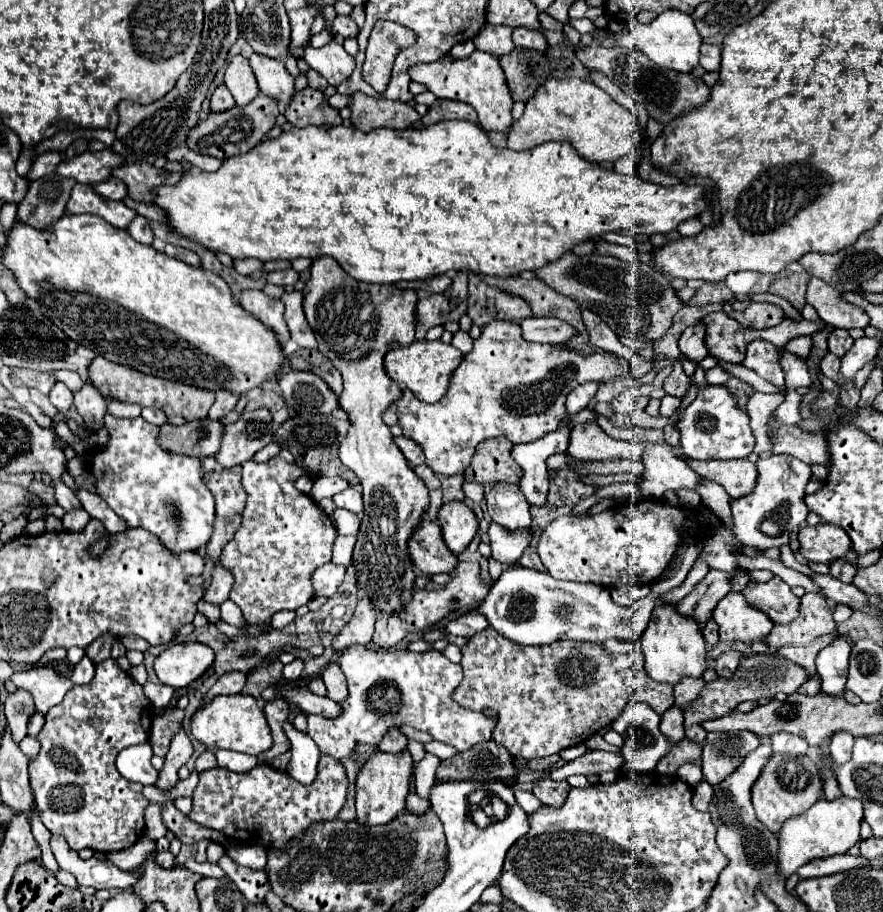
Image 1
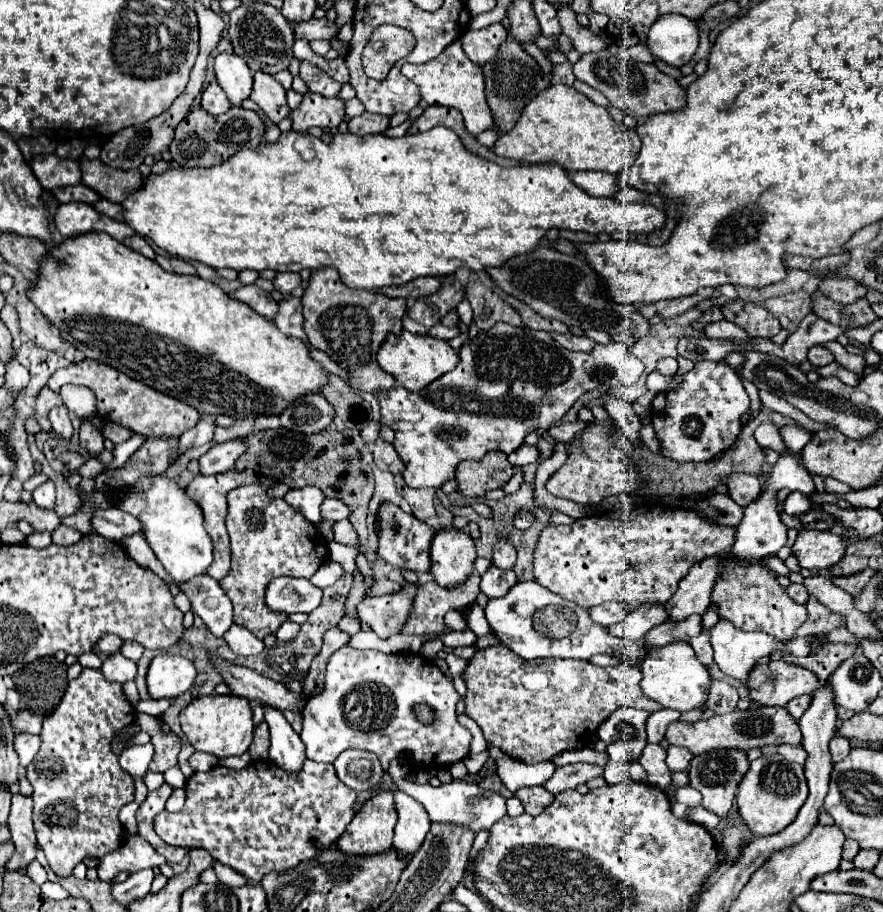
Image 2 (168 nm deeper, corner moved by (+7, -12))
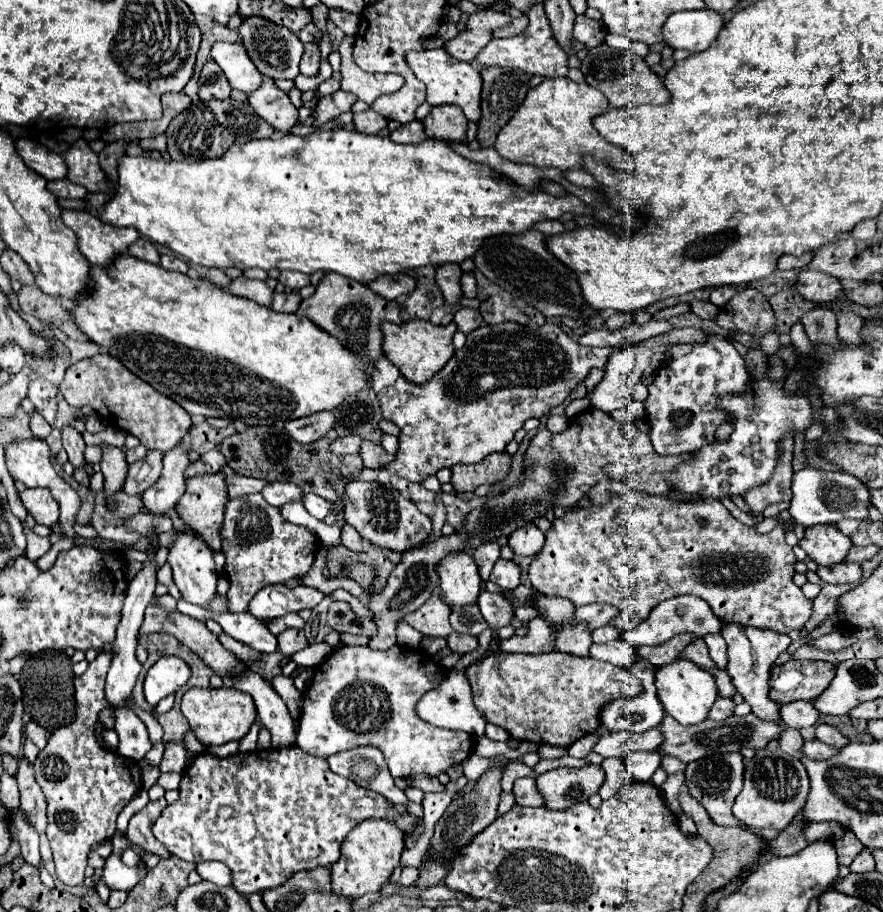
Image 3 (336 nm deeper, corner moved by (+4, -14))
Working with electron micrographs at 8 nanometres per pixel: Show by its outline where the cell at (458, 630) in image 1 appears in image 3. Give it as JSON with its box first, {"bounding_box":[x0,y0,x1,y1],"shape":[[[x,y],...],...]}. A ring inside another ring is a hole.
{"bounding_box":[447,632,477,654],"shape":[[[451,632],[447,636],[447,644],[453,652],[457,654],[467,654],[467,652],[473,652],[477,648],[477,638],[475,636],[469,636],[469,634],[459,634],[459,632]]]}

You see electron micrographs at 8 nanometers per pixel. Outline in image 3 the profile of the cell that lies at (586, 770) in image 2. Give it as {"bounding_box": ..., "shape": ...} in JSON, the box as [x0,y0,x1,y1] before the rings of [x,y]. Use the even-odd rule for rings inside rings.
{"bounding_box":[537,764,603,808],"shape":[[[585,764],[581,768],[557,768],[537,776],[537,790],[545,796],[545,808],[569,808],[585,802],[603,784],[601,766]]]}

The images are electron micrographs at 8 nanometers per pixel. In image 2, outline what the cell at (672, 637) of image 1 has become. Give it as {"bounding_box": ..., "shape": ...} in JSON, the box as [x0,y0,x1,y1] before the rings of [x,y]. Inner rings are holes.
{"bounding_box":[642,642,710,712],"shape":[[[674,642],[672,646],[648,650],[644,662],[642,662],[642,690],[648,698],[656,700],[664,708],[672,708],[678,712],[688,712],[694,708],[700,708],[708,700],[710,690],[710,674],[704,664],[698,662],[694,656],[694,650],[688,642]]]}

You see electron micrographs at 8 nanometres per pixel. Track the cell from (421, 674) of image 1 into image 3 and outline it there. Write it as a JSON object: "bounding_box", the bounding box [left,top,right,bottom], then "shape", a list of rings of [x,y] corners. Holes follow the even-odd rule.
{"bounding_box":[297,646,473,778],"shape":[[[369,646],[339,648],[321,666],[315,668],[313,682],[303,696],[305,704],[299,718],[297,746],[303,748],[303,752],[319,758],[327,758],[349,748],[375,746],[383,752],[393,778],[409,778],[413,774],[439,776],[449,766],[461,764],[473,750],[471,734],[431,726],[419,720],[419,716],[415,714],[417,700],[423,694],[427,694],[431,688],[437,688],[443,676],[445,670],[423,650],[405,648],[405,646],[393,646],[385,652],[371,650]]]}

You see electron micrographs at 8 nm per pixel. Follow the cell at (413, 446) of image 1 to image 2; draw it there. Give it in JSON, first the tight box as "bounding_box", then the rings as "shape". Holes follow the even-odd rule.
{"bounding_box":[374,438,404,474],"shape":[[[378,438],[374,442],[374,464],[380,470],[388,470],[392,474],[400,474],[404,468],[404,462],[400,462],[400,456],[396,454],[394,446],[384,442],[382,438]]]}

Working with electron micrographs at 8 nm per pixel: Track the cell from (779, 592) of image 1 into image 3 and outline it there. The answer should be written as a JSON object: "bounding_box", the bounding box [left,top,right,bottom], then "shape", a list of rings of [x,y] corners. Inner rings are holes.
{"bounding_box":[529,480,811,634],"shape":[[[601,480],[591,492],[589,492],[589,500],[591,504],[587,508],[579,508],[575,512],[571,510],[565,510],[565,514],[561,518],[553,518],[551,522],[551,530],[547,532],[547,538],[545,538],[545,544],[541,548],[541,552],[535,556],[535,560],[531,562],[529,566],[529,576],[531,576],[531,584],[537,592],[543,592],[547,596],[565,596],[569,598],[575,606],[581,606],[581,604],[593,604],[593,602],[605,602],[605,604],[613,604],[619,608],[619,616],[611,622],[615,628],[627,632],[635,626],[639,626],[651,612],[651,608],[659,606],[663,600],[669,600],[669,598],[675,598],[675,596],[681,596],[681,594],[693,594],[693,596],[699,596],[703,598],[713,614],[721,620],[721,622],[735,622],[735,624],[741,624],[741,626],[753,626],[753,628],[759,628],[759,630],[773,630],[773,632],[779,632],[779,634],[789,634],[791,630],[801,630],[805,626],[805,622],[811,618],[811,600],[807,600],[801,592],[801,588],[797,588],[793,584],[793,566],[795,566],[795,554],[793,550],[785,544],[785,530],[783,526],[777,526],[773,532],[769,534],[757,534],[753,528],[741,524],[739,520],[735,520],[731,516],[731,512],[719,502],[719,500],[695,500],[695,502],[675,502],[675,500],[669,500],[669,498],[663,498],[663,496],[647,496],[647,494],[641,494],[641,492],[635,492],[631,490],[627,484],[621,484],[621,482],[615,482],[615,480]]]}

